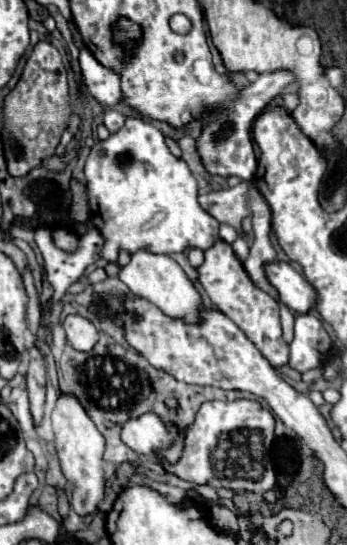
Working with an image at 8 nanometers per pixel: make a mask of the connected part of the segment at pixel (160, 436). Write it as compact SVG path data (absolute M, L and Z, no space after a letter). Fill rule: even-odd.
M144 413L122 425L122 441L134 449L138 455L154 455L168 449L176 437L178 429L166 423L158 413Z

